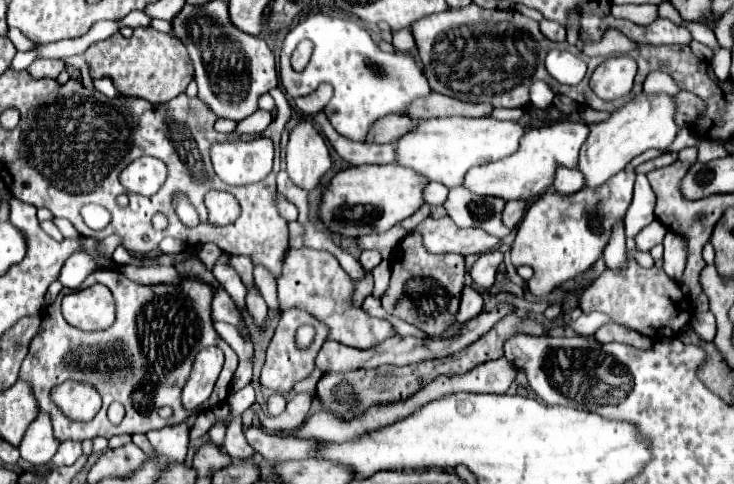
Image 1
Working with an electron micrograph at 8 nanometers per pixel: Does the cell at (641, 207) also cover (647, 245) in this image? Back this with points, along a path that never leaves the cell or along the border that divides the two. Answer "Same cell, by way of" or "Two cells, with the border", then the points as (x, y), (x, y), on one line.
Two cells, with the border (635, 238), (638, 236), (638, 233), (642, 231), (642, 229), (644, 229), (644, 227), (647, 227), (650, 223), (652, 223), (652, 221), (657, 220)

